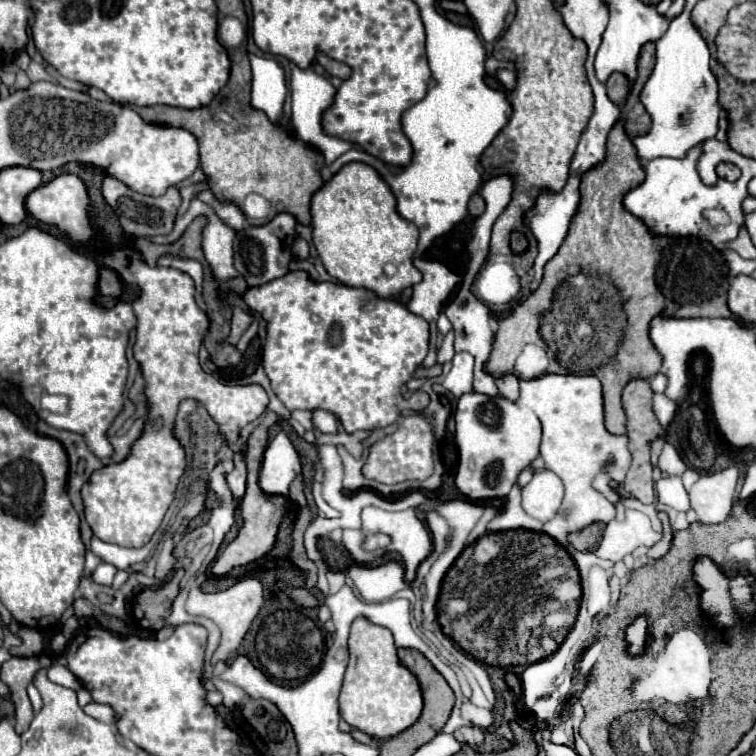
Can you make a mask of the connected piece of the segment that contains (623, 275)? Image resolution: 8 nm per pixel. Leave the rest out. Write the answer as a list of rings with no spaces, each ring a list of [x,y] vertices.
[[[619,121],[613,131],[609,133],[607,139],[607,157],[601,165],[593,167],[591,171],[585,173],[581,181],[581,205],[577,215],[573,217],[569,235],[565,243],[561,245],[561,251],[545,265],[545,279],[537,291],[529,295],[529,299],[521,305],[517,305],[509,317],[499,319],[499,329],[495,333],[495,345],[491,349],[489,359],[483,365],[483,371],[493,375],[493,377],[503,377],[503,375],[515,375],[515,359],[523,351],[527,343],[543,343],[539,335],[539,327],[543,317],[551,311],[553,303],[553,293],[555,289],[569,277],[577,273],[597,273],[597,275],[609,275],[611,283],[619,289],[623,307],[627,313],[627,329],[621,339],[621,347],[615,357],[611,357],[605,365],[595,369],[595,375],[601,379],[603,385],[603,403],[605,403],[605,429],[613,435],[625,435],[625,411],[621,405],[621,391],[623,387],[633,381],[633,379],[651,379],[659,373],[661,369],[661,355],[655,351],[651,339],[649,339],[649,323],[655,315],[659,313],[669,313],[673,317],[733,317],[733,313],[727,307],[727,289],[729,289],[729,277],[727,277],[727,263],[709,241],[703,239],[661,239],[649,235],[649,229],[641,219],[625,211],[623,207],[623,195],[629,191],[629,181],[633,181],[633,175],[643,175],[643,167],[637,159],[637,149],[633,147],[631,139],[623,131],[623,123]]]

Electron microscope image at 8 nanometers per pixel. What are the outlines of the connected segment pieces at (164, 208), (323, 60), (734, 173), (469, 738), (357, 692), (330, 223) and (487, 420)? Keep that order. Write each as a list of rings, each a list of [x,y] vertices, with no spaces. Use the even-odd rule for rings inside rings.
[[[105,177],[103,181],[103,197],[113,207],[113,211],[119,217],[119,223],[125,233],[133,237],[155,237],[155,235],[169,235],[173,231],[173,223],[177,217],[177,209],[181,205],[181,195],[177,187],[169,187],[169,191],[163,197],[147,197],[141,193],[135,193],[133,189],[125,187],[121,181],[113,177]]]
[[[317,53],[317,61],[331,73],[331,75],[335,75],[335,77],[339,77],[339,79],[347,79],[349,75],[351,75],[351,69],[345,65],[345,63],[341,63],[341,61],[335,61],[335,59],[331,59],[331,57],[327,57],[325,53]]]
[[[721,163],[717,167],[717,175],[721,179],[727,179],[727,181],[737,181],[741,177],[741,171],[735,165],[731,165],[731,163]]]
[[[461,727],[453,735],[459,743],[467,743],[471,747],[477,747],[479,743],[483,743],[483,737],[485,737],[479,727]]]
[[[357,619],[349,635],[349,667],[345,671],[343,689],[339,695],[341,717],[373,739],[395,737],[409,729],[421,715],[423,699],[415,675],[399,661],[393,635],[385,627],[377,627],[367,619]]]
[[[347,163],[311,201],[313,245],[331,277],[349,287],[373,291],[379,299],[391,299],[421,281],[413,267],[417,227],[397,213],[397,199],[377,171],[365,163]]]
[[[467,393],[457,401],[455,423],[455,441],[459,449],[459,467],[455,475],[457,489],[471,501],[507,497],[517,475],[539,455],[539,419],[501,395],[489,397],[483,393]]]

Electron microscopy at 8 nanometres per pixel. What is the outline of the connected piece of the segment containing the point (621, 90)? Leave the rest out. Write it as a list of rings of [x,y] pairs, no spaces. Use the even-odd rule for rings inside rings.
[[[613,73],[609,77],[609,81],[607,81],[607,95],[609,95],[609,99],[613,99],[619,105],[623,105],[627,93],[629,93],[627,77],[623,73]]]

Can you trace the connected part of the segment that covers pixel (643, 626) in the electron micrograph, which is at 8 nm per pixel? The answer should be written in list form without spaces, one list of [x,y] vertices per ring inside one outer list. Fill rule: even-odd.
[[[639,617],[627,627],[627,641],[629,641],[629,653],[639,655],[641,647],[645,647],[647,641],[647,621],[645,617]]]

